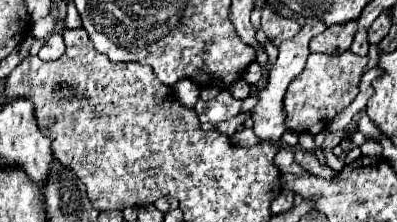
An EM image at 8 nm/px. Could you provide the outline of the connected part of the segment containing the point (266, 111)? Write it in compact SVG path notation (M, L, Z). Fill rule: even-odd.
M308 19L306 25L300 29L300 33L294 37L294 39L288 39L286 43L280 45L280 53L278 53L278 59L270 71L270 77L268 77L268 83L260 89L258 93L258 103L256 107L250 111L252 119L254 119L254 133L262 139L262 141L280 141L282 133L286 131L286 125L284 125L284 119L286 119L286 113L282 109L282 103L284 103L284 95L286 95L286 89L290 85L290 81L302 73L304 65L306 65L306 59L310 55L308 51L308 43L310 43L310 37L322 33L326 29L326 25L320 21L320 19Z

